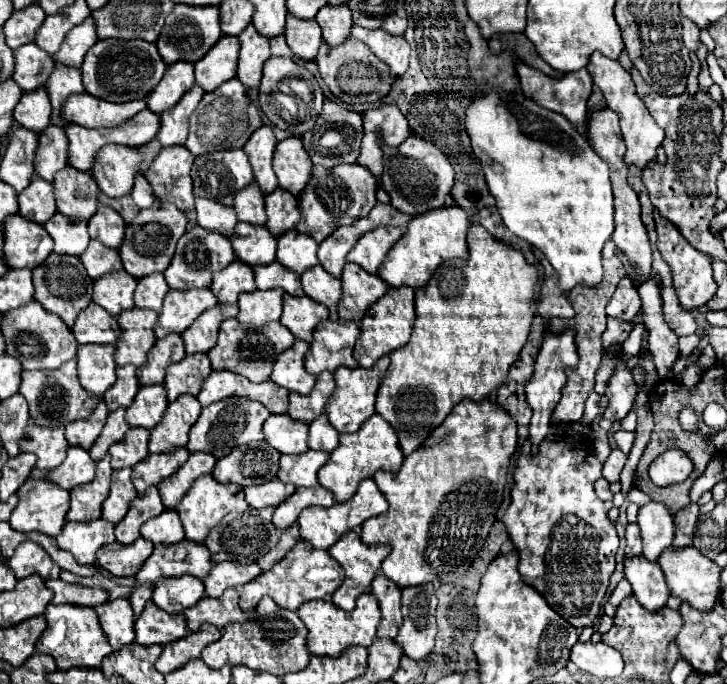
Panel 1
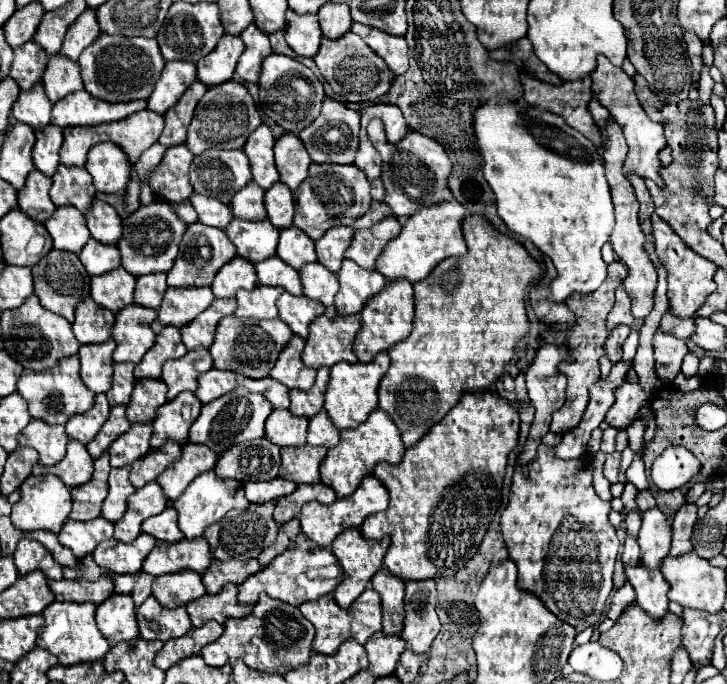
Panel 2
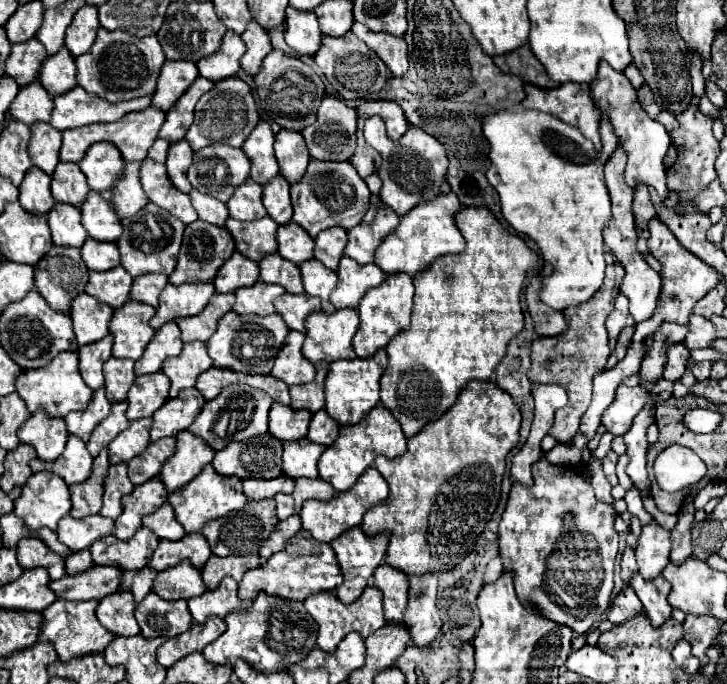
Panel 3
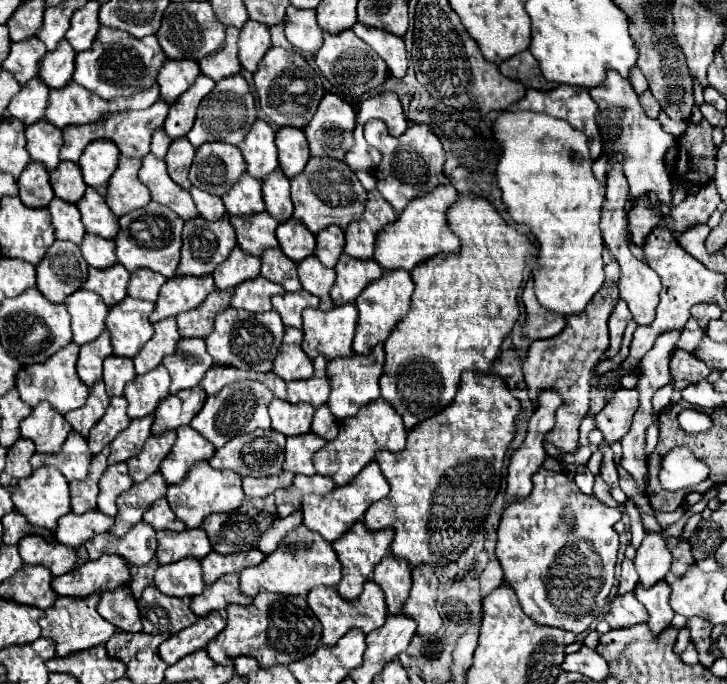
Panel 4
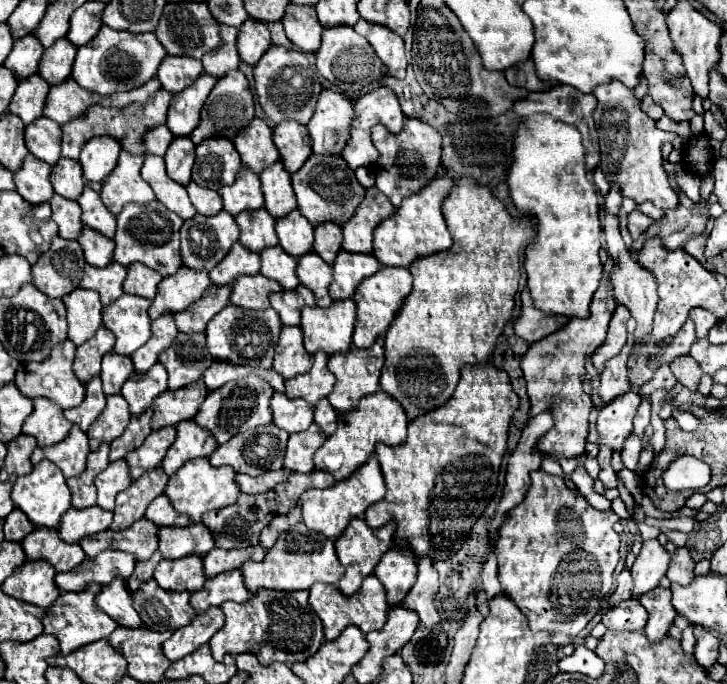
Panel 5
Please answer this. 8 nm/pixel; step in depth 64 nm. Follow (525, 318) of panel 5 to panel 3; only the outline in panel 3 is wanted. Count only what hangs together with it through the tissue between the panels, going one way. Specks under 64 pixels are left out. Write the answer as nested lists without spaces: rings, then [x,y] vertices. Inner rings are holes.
[[[528,286],[526,294],[524,294],[526,304],[528,304],[528,312],[534,320],[534,332],[538,336],[558,336],[558,334],[562,334],[568,328],[562,312],[550,310],[544,302],[540,302],[536,290],[538,290],[536,286]]]

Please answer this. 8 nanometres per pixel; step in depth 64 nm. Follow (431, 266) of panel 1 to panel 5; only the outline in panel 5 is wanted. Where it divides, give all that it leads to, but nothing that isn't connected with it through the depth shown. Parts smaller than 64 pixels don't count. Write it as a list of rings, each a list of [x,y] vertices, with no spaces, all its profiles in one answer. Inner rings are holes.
[[[444,174],[432,180],[428,188],[406,196],[400,204],[400,208],[394,210],[394,214],[380,222],[374,232],[374,256],[384,266],[402,266],[408,268],[416,258],[430,256],[440,250],[448,250],[452,246],[452,236],[446,228],[446,220],[442,216],[442,202],[452,190],[452,176]]]

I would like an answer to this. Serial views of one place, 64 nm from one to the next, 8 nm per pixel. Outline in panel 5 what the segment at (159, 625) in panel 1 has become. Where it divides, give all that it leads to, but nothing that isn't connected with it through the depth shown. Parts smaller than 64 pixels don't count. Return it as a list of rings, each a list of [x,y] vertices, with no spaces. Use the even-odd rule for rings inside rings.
[[[154,578],[144,582],[138,588],[138,592],[132,594],[132,598],[134,598],[134,608],[140,614],[144,626],[152,630],[178,630],[196,616],[194,608],[190,606],[190,592],[164,592],[164,588],[160,588]]]

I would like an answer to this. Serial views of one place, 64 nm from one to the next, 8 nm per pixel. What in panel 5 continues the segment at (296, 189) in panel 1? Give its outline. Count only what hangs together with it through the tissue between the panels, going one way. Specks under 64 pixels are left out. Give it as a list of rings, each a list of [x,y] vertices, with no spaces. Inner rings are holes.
[[[284,122],[274,128],[272,136],[284,168],[288,172],[300,170],[304,160],[308,160],[308,156],[312,154],[312,140],[308,136],[306,126]]]

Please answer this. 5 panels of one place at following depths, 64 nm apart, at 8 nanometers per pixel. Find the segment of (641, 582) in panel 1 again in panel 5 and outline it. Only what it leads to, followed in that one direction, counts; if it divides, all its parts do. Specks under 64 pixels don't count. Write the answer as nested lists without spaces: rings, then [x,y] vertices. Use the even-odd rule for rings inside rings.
[[[654,588],[652,592],[648,592],[648,596],[640,598],[640,604],[646,608],[648,612],[648,622],[644,628],[644,634],[650,642],[660,642],[664,640],[664,636],[668,634],[668,628],[672,626],[672,620],[676,616],[676,610],[672,608],[672,596],[670,590],[666,588]]]

